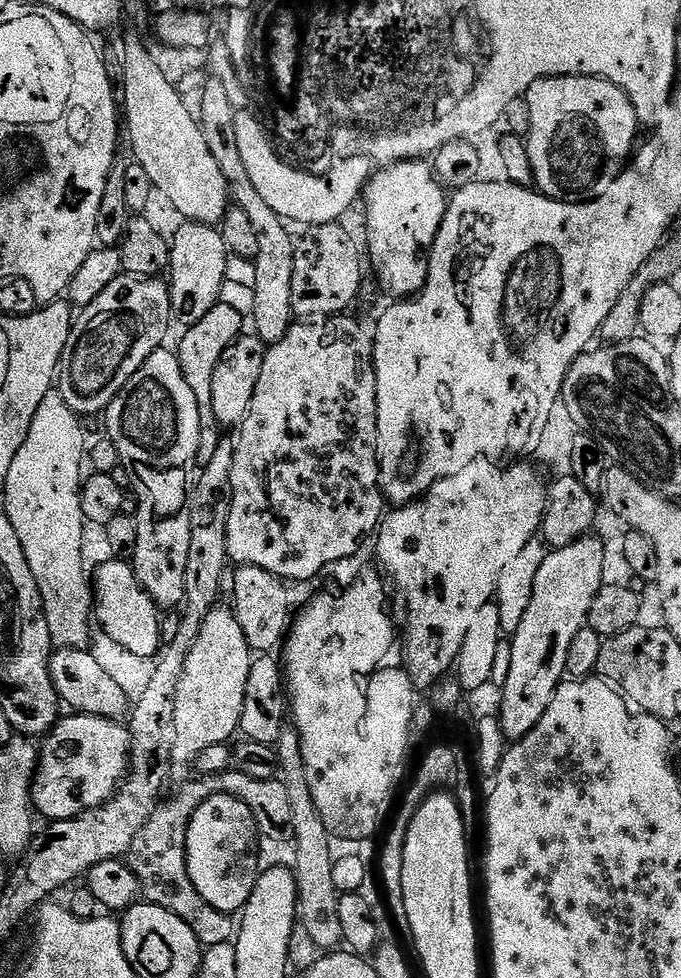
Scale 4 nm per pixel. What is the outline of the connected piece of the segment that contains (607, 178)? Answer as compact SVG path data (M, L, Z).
M551 76L534 82L526 99L530 106L530 130L526 143L535 187L552 200L566 200L570 204L583 204L606 194L624 171L637 143L636 108L628 95L614 86L614 82L603 80L601 76Z

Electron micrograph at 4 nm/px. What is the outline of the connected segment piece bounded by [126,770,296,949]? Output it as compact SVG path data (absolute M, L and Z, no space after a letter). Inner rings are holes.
M239 770L219 772L213 776L200 776L195 779L177 796L169 795L156 805L154 814L150 814L146 826L138 830L138 838L134 838L126 860L138 874L143 899L149 904L157 904L170 910L170 914L178 914L178 918L182 918L182 922L186 922L186 926L194 930L201 945L205 949L210 949L214 946L232 944L238 935L238 924L229 913L214 910L214 906L210 906L210 902L206 902L206 898L202 898L198 890L194 890L194 882L190 882L186 834L190 818L194 818L194 810L198 810L198 806L202 806L202 802L206 802L211 796L233 796L246 802L246 806L250 806L256 825L260 827L261 837L265 841L273 840L276 844L282 843L283 840L295 841L296 827L294 806L290 806L290 794L286 791L283 779L250 778L250 774Z

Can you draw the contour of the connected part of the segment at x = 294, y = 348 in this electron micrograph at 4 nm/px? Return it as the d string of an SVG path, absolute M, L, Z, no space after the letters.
M341 314L325 319L323 322L296 322L289 328L288 333L276 344L271 345L265 351L264 361L262 362L262 374L258 374L258 386L254 386L254 398L250 402L250 410L248 411L248 417L245 418L244 423L239 425L238 432L240 432L240 445L236 448L236 453L230 457L230 463L232 466L232 506L228 509L228 537L226 538L226 546L228 547L228 558L233 565L243 566L249 564L250 566L258 566L262 570L266 570L270 574L279 576L281 580L285 582L293 582L292 580L301 580L301 582L307 582L313 580L318 574L318 570L322 570L322 566L327 560L332 559L333 562L338 558L343 560L349 560L351 556L360 556L362 550L360 547L364 544L364 539L368 535L371 537L373 533L377 531L379 524L385 519L386 516L386 497L380 487L380 458L376 451L376 439L378 438L378 386L376 385L376 371L372 365L372 342L373 337L359 324L356 320L351 320L351 315Z

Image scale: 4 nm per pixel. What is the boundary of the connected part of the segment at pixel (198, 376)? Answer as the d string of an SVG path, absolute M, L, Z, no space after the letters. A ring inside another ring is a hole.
M215 304L196 324L187 329L188 332L180 340L178 355L182 374L186 382L190 382L190 390L194 390L194 398L198 398L198 414L200 415L200 445L196 455L197 465L213 463L217 459L216 451L220 448L220 432L222 426L214 414L214 398L212 397L212 387L214 386L214 366L218 366L218 358L226 354L226 350L241 336L245 331L245 317L238 314L231 306L225 304Z

